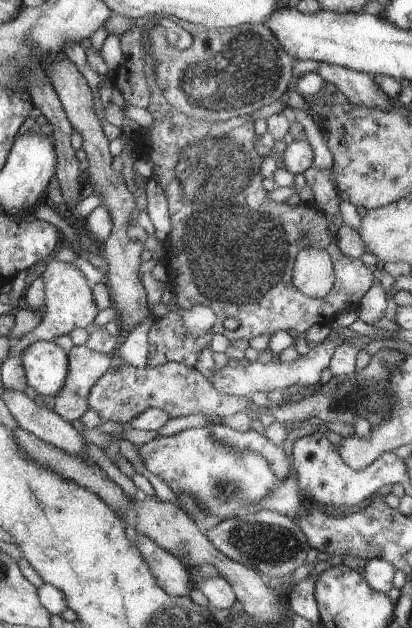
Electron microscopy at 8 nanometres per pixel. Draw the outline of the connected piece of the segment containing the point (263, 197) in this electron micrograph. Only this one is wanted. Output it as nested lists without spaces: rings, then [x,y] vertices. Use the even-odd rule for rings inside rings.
[[[149,74],[148,90],[151,92],[151,103],[148,108],[153,117],[150,128],[139,128],[132,139],[154,163],[153,178],[156,178],[169,200],[169,210],[173,229],[163,263],[169,268],[168,285],[172,286],[178,300],[177,309],[159,317],[149,332],[149,363],[152,368],[164,366],[169,362],[179,362],[194,368],[198,354],[212,339],[180,338],[180,334],[170,331],[172,322],[181,316],[181,312],[194,308],[198,304],[208,304],[218,314],[218,322],[213,328],[216,334],[222,334],[229,340],[252,340],[261,334],[272,334],[278,331],[296,330],[300,335],[314,324],[331,326],[337,316],[350,310],[357,311],[358,305],[374,284],[374,268],[368,268],[360,258],[346,256],[336,236],[330,232],[330,223],[326,213],[315,203],[299,203],[290,205],[278,203],[270,198],[268,191],[272,185],[262,176],[262,158],[254,148],[260,137],[256,134],[254,120],[246,117],[230,119],[224,123],[199,123],[198,120],[186,120],[174,111],[162,88],[158,86],[158,78]],[[303,248],[319,248],[333,255],[336,284],[334,290],[323,299],[304,296],[294,284],[294,266],[298,253]],[[226,318],[236,318],[240,326],[233,332],[224,328]]]

